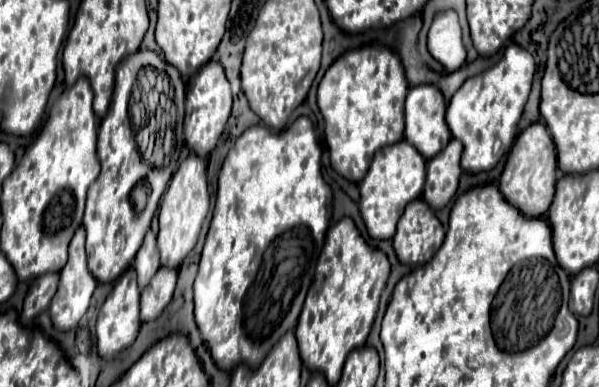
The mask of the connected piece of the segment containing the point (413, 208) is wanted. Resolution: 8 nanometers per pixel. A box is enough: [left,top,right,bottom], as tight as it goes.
[393,199,445,265]

